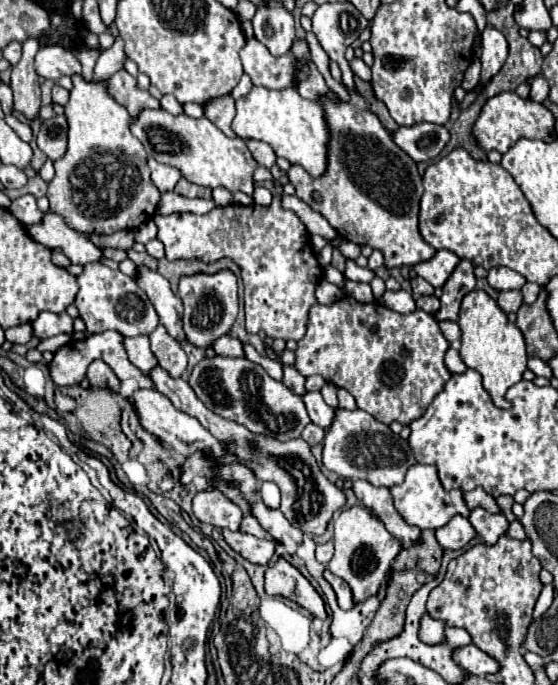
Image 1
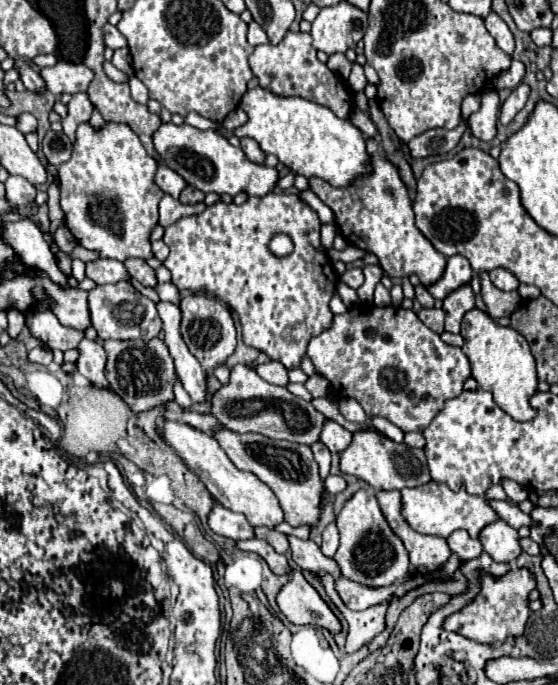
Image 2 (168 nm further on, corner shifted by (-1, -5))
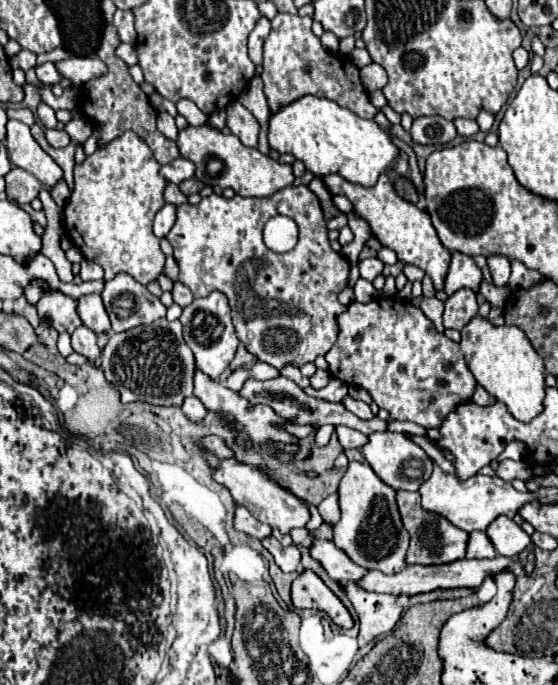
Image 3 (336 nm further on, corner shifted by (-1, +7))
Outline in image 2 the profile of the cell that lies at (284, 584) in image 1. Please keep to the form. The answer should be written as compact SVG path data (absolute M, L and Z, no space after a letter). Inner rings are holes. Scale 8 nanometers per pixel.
M292 572L290 580L280 588L276 596L278 608L292 624L310 624L326 628L330 634L340 632L340 622L320 598L320 594L306 582L302 572Z

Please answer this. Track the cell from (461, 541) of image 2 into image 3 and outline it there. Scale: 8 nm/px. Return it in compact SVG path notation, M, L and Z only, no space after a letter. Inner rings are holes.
M472 532L468 540L466 556L468 558L496 558L498 552L494 544L490 542L490 538L486 536L486 532Z

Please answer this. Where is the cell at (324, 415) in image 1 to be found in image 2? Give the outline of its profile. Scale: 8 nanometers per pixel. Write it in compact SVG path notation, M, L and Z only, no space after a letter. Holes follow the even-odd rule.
M326 418L324 428L320 432L320 442L326 444L330 452L342 452L350 444L350 440L352 440L352 432L342 428L336 420Z

